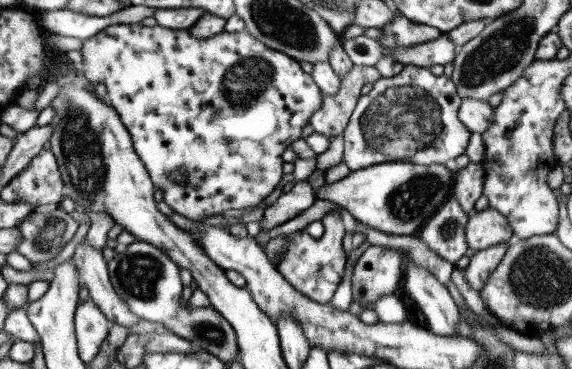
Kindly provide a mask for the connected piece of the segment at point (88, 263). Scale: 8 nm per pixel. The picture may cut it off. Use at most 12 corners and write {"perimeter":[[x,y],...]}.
{"perimeter":[[82,239],[71,261],[80,285],[108,321],[129,327],[139,316],[111,287],[101,250]]}

